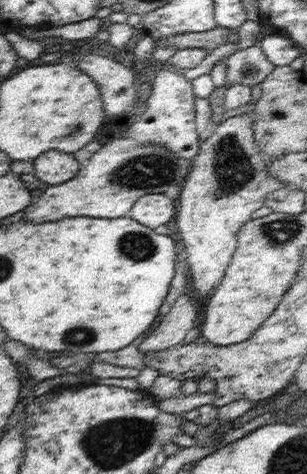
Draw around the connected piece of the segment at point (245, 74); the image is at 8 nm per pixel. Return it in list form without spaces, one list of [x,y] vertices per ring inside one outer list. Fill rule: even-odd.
[[[260,43],[251,47],[238,50],[233,55],[228,56],[226,70],[227,89],[231,84],[241,84],[245,86],[255,86],[261,84],[276,67],[269,62],[269,58],[262,51]]]

